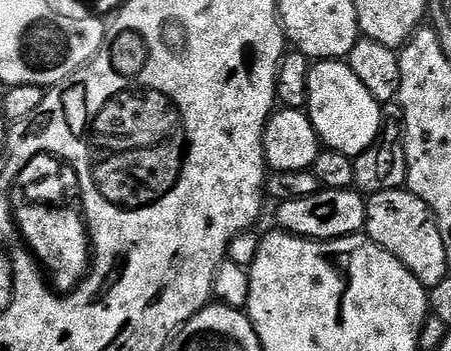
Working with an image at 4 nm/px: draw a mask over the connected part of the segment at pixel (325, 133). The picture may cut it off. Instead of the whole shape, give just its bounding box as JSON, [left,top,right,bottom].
[305,60,385,157]

